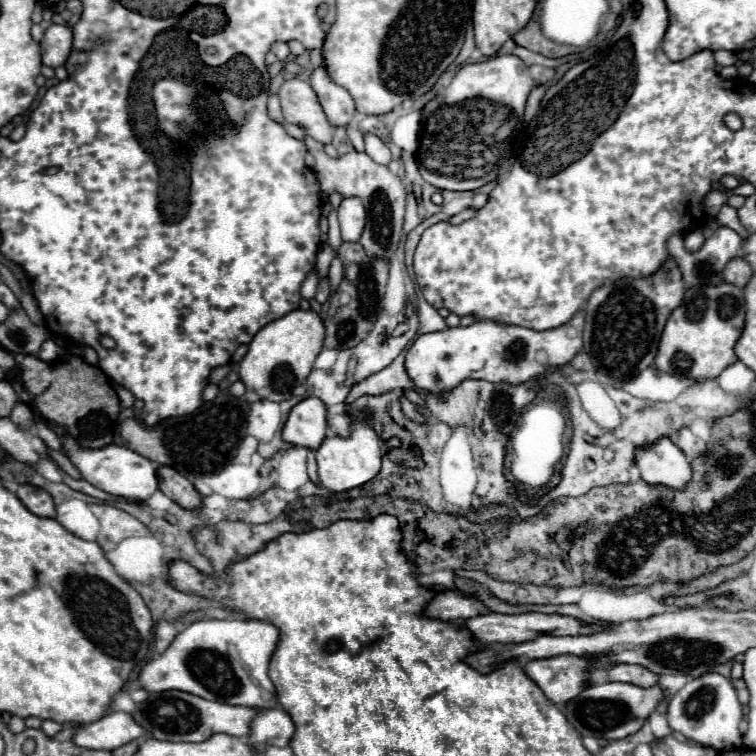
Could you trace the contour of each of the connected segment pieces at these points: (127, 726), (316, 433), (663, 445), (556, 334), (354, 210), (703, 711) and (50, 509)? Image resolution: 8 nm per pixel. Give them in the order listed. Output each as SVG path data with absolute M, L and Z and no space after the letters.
M113 712L93 724L79 726L73 734L73 742L87 750L115 750L127 742L147 736L127 712Z
M305 398L291 412L283 426L283 440L293 446L317 450L327 436L327 408L319 398Z
M661 438L647 448L637 448L635 464L651 486L685 490L687 482L691 482L691 464L669 438Z
M583 312L575 314L567 324L533 332L521 326L499 326L489 320L477 320L471 326L447 328L439 332L421 334L407 350L405 370L419 390L443 396L465 380L487 380L487 382L511 382L513 386L525 384L547 368L565 366L583 348Z
M345 198L339 206L339 224L341 238L345 242L359 242L359 236L365 226L365 208L359 198Z
M707 672L673 694L667 708L667 720L675 732L681 732L685 738L699 742L701 746L715 750L737 750L743 746L743 736L739 730L743 722L743 706L731 680L721 674Z
M23 484L19 486L17 490L17 498L23 502L23 506L33 512L35 516L41 516L41 518L55 518L55 504L51 500L51 496L41 490L41 488L35 488L31 484Z

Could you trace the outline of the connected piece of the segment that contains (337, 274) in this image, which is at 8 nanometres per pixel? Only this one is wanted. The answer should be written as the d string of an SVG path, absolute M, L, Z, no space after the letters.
M337 256L334 259L335 260L332 261L330 268L329 268L329 273L328 273L328 278L331 284L332 292L336 291L341 280L343 279L342 275L344 275L342 262L340 260L336 260L336 259L339 259L337 258Z

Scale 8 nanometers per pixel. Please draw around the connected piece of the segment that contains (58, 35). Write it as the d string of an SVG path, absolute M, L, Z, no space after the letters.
M51 24L45 30L45 36L41 40L41 56L43 56L43 64L57 68L63 66L69 58L71 52L71 28L67 24Z

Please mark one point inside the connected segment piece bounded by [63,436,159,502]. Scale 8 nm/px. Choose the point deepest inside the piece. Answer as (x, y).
(116, 469)

